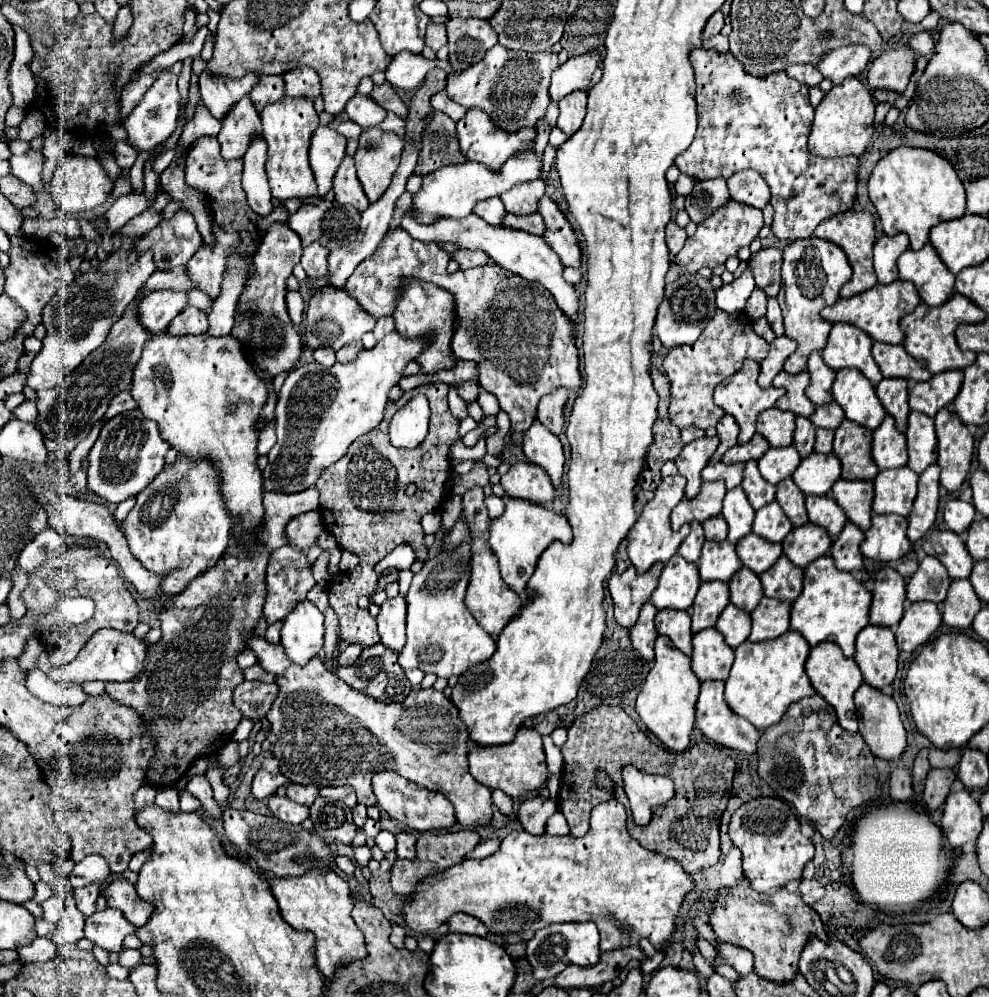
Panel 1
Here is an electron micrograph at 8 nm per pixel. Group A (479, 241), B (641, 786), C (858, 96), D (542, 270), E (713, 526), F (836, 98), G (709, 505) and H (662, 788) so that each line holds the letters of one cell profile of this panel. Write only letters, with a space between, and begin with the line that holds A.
A D
B H
C F
E
G

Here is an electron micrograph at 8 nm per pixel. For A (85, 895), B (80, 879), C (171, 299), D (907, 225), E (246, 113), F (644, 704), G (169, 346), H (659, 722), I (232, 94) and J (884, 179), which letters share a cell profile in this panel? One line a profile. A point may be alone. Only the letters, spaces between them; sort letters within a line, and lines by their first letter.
A
B
C
D J
E
F H
G
I

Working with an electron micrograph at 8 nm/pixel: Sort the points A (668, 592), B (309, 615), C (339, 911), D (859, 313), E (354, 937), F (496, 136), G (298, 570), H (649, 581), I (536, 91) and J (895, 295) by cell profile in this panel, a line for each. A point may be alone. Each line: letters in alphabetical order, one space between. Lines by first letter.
A
B
C E
D J
F
G
H
I

